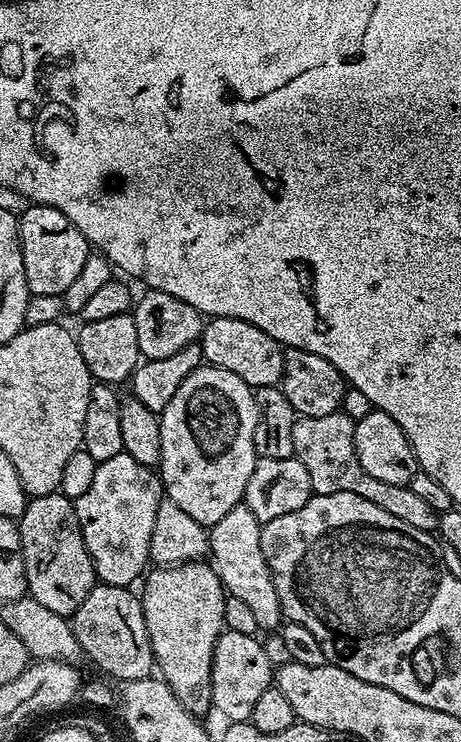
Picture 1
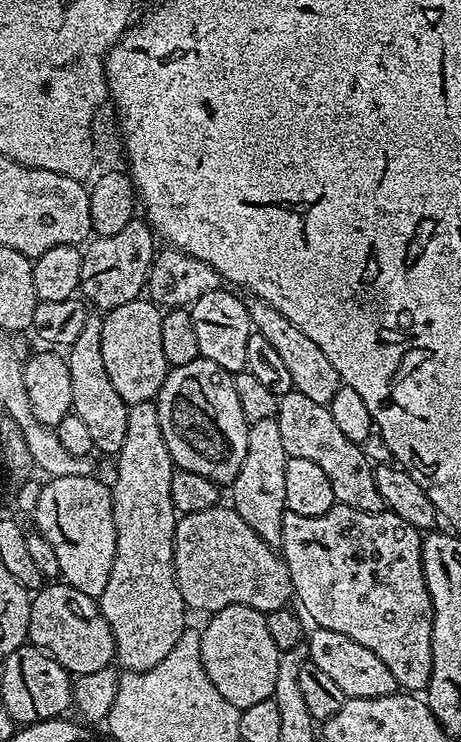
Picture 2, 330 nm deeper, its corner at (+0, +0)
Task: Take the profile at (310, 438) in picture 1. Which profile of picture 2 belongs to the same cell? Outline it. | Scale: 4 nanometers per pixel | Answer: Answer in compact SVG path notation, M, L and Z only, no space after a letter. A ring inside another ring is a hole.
M293 390L279 397L274 418L278 422L282 446L286 446L288 457L306 458L319 466L326 473L326 478L330 478L337 504L345 504L363 512L385 511L384 499L376 485L374 465L366 458L361 445L350 442L350 438L342 434L328 405L313 402L311 398L306 398L306 394L298 394Z

